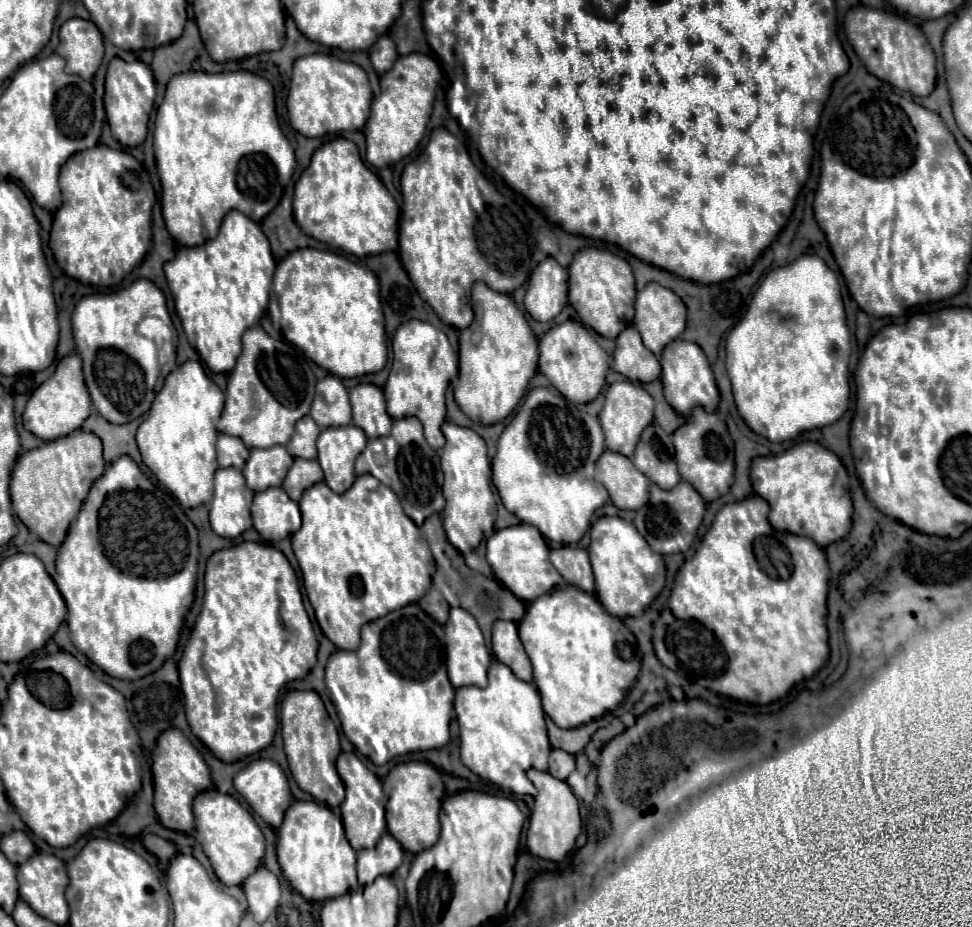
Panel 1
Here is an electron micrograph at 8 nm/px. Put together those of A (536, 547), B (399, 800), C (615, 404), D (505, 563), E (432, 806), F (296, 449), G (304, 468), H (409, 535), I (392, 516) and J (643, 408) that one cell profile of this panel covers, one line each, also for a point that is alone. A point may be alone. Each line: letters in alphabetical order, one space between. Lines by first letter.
A D
B E
C J
F
G
H I

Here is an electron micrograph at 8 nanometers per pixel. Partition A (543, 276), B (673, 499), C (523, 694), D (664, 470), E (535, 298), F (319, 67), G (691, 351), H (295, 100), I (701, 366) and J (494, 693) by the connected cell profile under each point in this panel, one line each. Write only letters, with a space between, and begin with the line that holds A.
A E
B
C J
D
F H
G I

